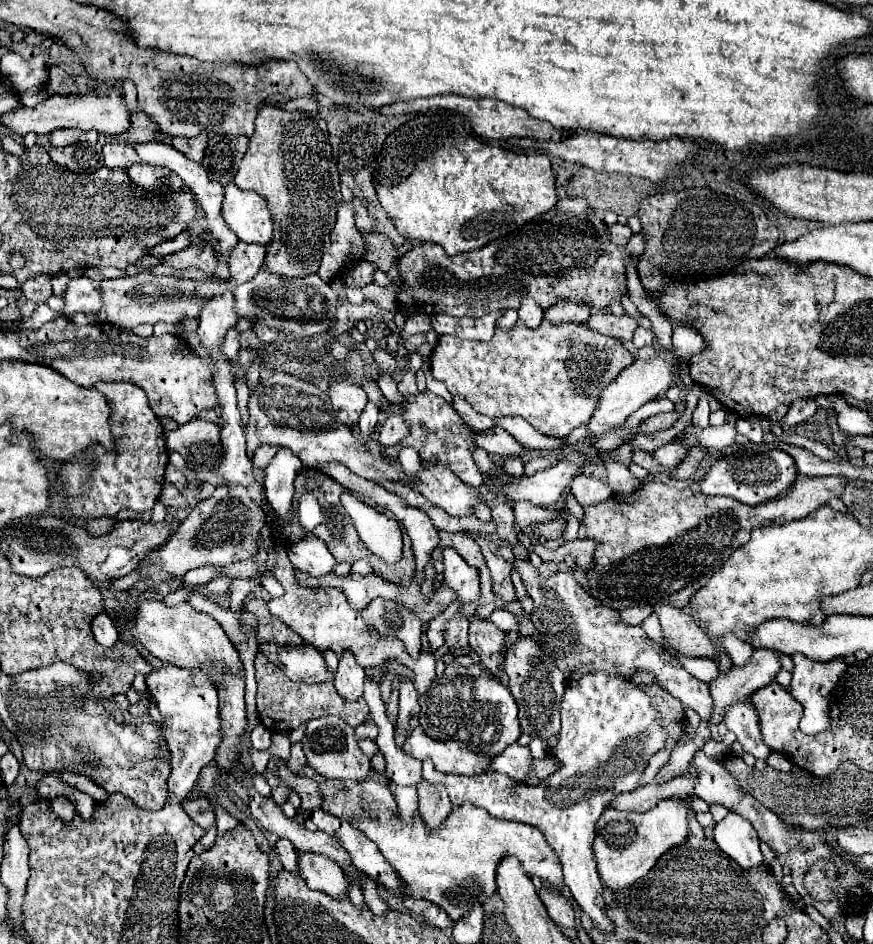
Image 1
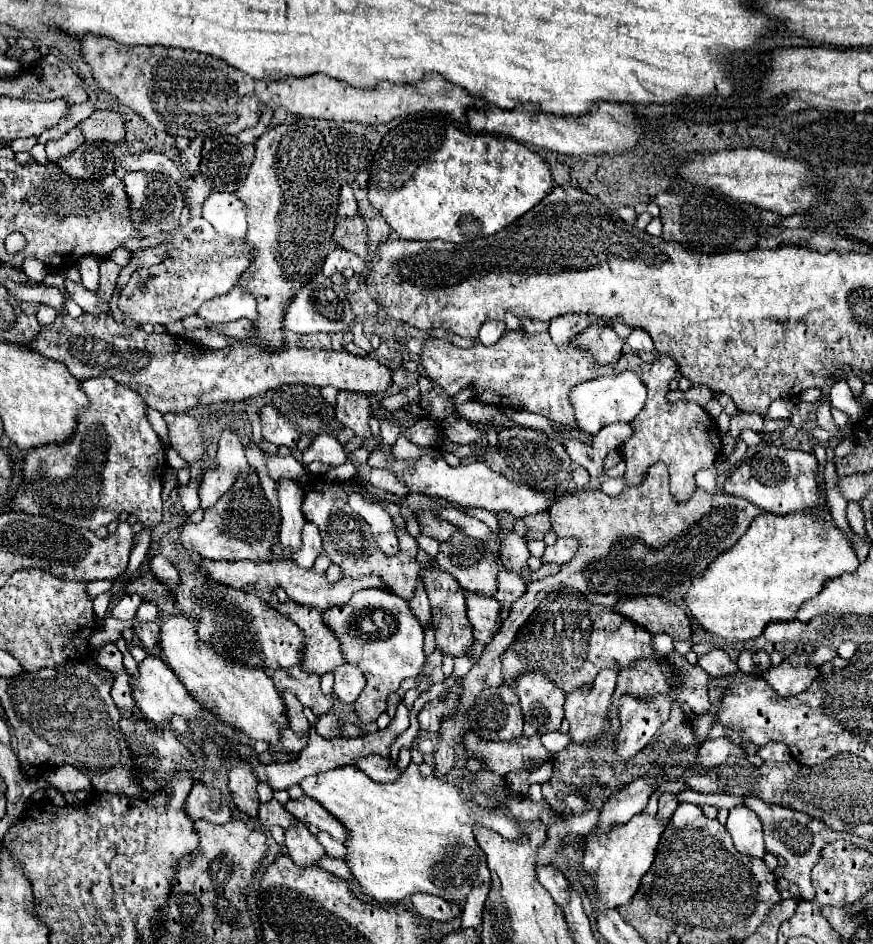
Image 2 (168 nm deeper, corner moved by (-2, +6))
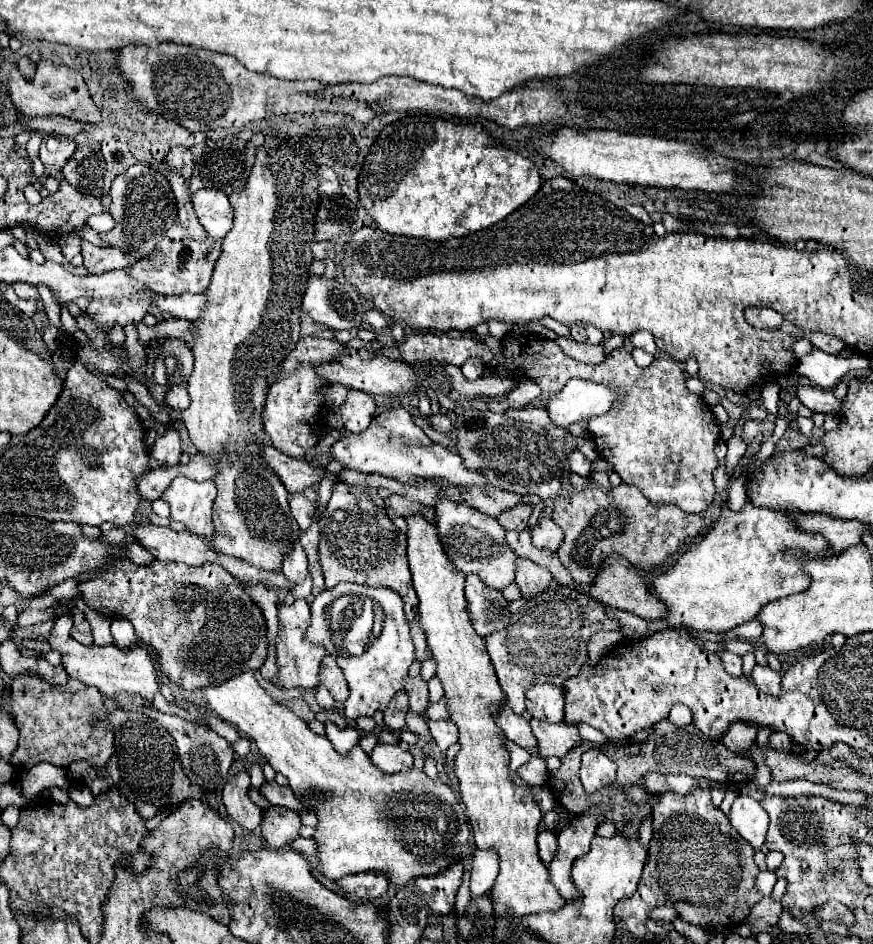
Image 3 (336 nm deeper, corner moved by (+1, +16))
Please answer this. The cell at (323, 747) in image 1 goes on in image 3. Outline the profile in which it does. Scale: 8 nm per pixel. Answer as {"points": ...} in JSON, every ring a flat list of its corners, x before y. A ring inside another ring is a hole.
{"points":[[378,742,372,750,372,764,386,772,386,774,394,774,394,772,402,772,402,770,410,770,412,766,412,754,404,752,398,744,390,746,390,744,382,744]]}

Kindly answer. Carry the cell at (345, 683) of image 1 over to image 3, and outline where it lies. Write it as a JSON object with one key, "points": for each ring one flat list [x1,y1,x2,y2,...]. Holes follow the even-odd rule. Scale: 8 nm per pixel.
{"points":[[324,656,322,666,320,666,320,682,330,690,334,700,344,702,350,690,346,688,346,678,342,676,342,670,334,662,334,656]]}

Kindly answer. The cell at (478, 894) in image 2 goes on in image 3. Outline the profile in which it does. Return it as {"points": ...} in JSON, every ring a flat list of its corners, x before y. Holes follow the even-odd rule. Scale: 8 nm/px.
{"points":[[476,850,472,858,472,876,470,876,472,898,490,892,496,876,498,876,498,854,494,850]]}

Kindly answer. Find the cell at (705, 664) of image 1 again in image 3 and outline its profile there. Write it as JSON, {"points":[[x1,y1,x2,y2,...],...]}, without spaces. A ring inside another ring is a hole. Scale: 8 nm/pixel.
{"points":[[724,650,718,652,718,656,720,656,726,672,730,672,730,676,742,676,742,658,740,656,736,656,732,652,724,652]]}

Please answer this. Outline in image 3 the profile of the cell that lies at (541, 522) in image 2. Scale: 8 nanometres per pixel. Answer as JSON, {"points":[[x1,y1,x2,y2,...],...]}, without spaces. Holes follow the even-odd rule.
{"points":[[516,504,506,512,500,512,496,518,504,530,528,530,528,520,532,514,532,504]]}

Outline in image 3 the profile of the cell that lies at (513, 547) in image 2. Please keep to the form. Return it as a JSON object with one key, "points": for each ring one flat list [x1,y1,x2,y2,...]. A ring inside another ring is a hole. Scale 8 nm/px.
{"points":[[518,558,516,584,520,586,524,598,532,598,532,596,544,592,550,580,552,580,552,574,548,570,542,570,542,566,534,564,528,558]]}

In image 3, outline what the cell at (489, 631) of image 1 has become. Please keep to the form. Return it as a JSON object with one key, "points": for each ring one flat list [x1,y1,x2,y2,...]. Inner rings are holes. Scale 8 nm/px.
{"points":[[476,574,466,576,466,602,472,626,478,636,488,636,506,628,510,622,510,612,500,590,488,588]]}

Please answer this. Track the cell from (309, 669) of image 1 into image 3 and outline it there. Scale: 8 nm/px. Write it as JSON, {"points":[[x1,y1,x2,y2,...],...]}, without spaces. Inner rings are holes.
{"points":[[116,560,102,574,80,582,80,594,84,600,92,602,92,608,106,614,122,616,132,622,136,636,142,644,152,646,160,656,160,670,174,684,184,690,198,690,206,684,220,684,226,678,250,670,258,670,268,654,266,640,266,620,262,610,250,594,244,592,244,586,238,578,230,576,218,564,202,564,198,568,178,564,178,562,160,562,154,560,150,566,138,566,132,560]]}

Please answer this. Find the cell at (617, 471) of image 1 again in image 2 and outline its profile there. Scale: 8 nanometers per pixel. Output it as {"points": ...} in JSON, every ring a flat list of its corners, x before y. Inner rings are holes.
{"points":[[605,478,605,480,601,482,601,488,603,488,609,496,617,496,617,494,621,494,621,490,625,488,625,484,623,484,623,478]]}

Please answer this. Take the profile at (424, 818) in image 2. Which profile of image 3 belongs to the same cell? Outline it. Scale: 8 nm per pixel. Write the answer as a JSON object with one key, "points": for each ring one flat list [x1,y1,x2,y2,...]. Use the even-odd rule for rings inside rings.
{"points":[[252,670,238,674,218,686,212,684,202,688,202,698,206,700,206,708,210,712,252,738,268,764,288,778,298,800,306,808,312,806,318,816,314,840,320,844,320,872,326,878,340,880,348,874,382,872,392,886,406,886,418,876,438,876,454,862,468,864,472,860,474,846,470,840,470,826,467,826,465,811,456,800,452,788,442,778,428,778,416,768,384,774,370,762,370,756,360,746,348,756,338,754,326,736,314,734,290,708,272,700,272,696,258,684]]}

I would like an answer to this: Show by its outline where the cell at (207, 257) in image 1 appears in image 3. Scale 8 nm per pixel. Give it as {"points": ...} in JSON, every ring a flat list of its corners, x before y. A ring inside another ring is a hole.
{"points":[[82,240,82,256,84,266,90,270,90,274,102,274,114,268,130,268,136,262,136,256,120,250,120,248,100,248,90,244,88,240]]}

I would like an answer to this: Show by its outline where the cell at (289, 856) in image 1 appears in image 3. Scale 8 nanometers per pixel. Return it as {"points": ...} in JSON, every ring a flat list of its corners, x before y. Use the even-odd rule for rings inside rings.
{"points":[[238,772,226,782,222,802,226,806,228,816,236,820,240,826,260,826,264,812,258,804,250,800,248,790,250,790,250,774]]}

